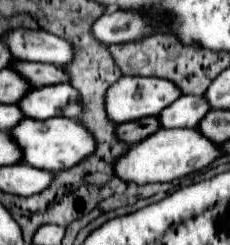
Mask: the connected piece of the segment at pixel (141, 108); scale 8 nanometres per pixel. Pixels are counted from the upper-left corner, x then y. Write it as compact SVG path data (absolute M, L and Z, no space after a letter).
M123 76L105 94L105 108L113 122L133 122L145 116L157 116L173 104L183 92L165 78Z

